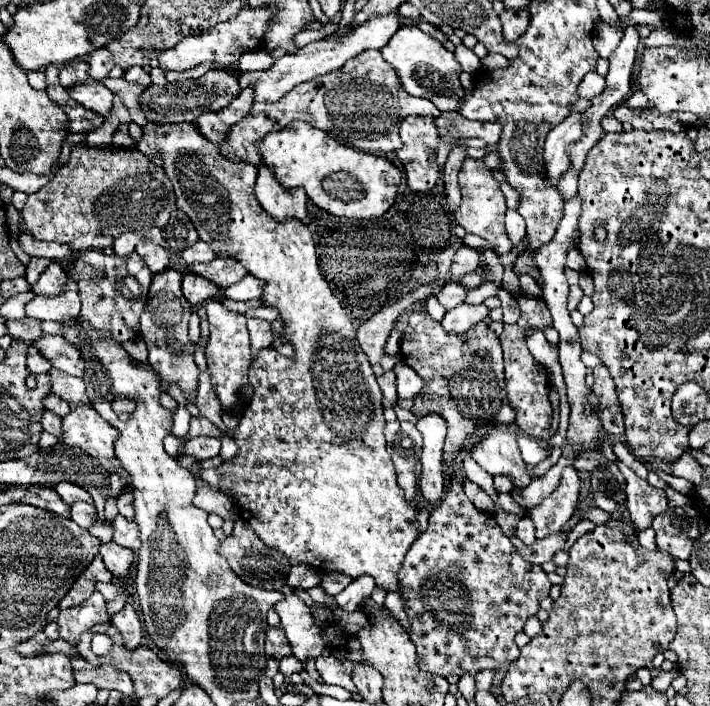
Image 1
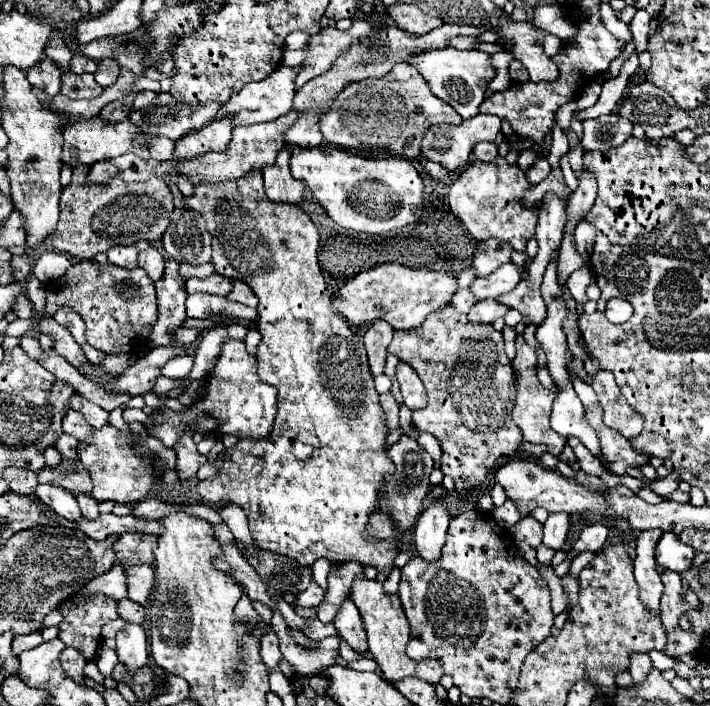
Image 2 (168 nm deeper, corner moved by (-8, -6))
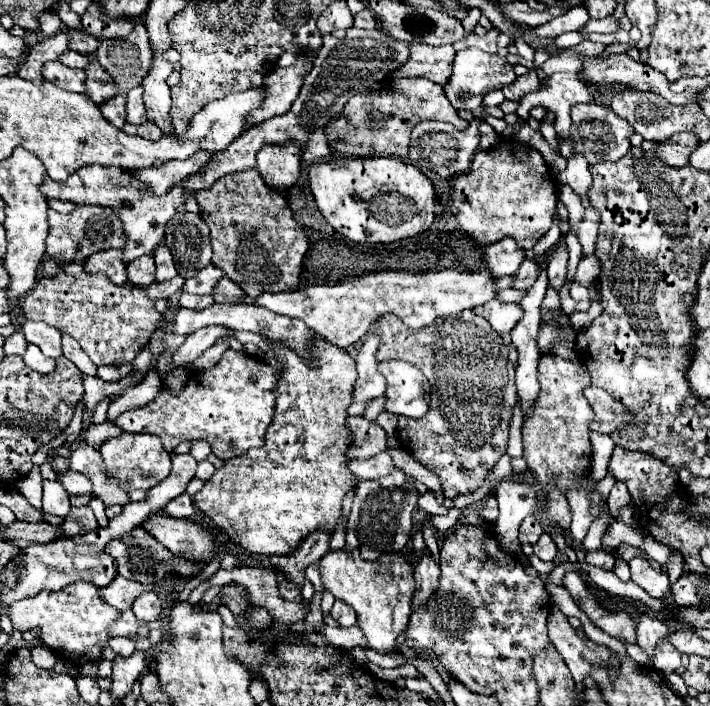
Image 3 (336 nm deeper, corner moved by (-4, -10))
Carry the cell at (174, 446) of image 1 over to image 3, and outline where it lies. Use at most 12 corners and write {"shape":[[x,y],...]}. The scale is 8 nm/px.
{"shape":[[152,434],[100,446],[108,476],[126,494],[170,474],[170,454]]}

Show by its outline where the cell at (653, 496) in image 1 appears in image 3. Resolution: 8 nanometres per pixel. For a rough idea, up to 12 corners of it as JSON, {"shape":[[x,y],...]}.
{"shape":[[638,612],[638,644],[654,658],[654,646],[670,628]]}

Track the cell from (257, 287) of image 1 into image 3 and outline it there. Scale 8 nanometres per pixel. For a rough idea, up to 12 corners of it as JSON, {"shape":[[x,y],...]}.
{"shape":[[222,278],[214,288],[220,304],[240,302],[244,294],[230,278]]}

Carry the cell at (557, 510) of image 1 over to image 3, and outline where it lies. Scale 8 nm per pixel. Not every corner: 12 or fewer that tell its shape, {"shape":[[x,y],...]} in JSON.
{"shape":[[544,532],[534,544],[540,560],[554,560],[558,548]]}

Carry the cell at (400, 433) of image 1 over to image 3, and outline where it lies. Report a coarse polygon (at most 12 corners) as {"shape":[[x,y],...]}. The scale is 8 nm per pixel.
{"shape":[[414,478],[360,480],[346,550],[368,562],[412,536]]}

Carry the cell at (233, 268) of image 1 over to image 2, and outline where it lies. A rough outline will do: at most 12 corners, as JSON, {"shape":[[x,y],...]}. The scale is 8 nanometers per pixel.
{"shape":[[212,274],[204,280],[188,280],[188,294],[204,292],[226,296],[232,280]]}

